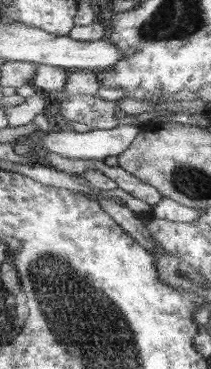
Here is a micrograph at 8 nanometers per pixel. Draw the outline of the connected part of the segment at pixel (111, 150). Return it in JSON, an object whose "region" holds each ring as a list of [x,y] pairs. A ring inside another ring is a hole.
{"region":[[[121,124],[113,129],[92,129],[88,132],[77,132],[65,127],[56,129],[53,125],[49,131],[43,132],[40,144],[45,148],[45,151],[53,152],[63,158],[104,160],[107,157],[119,157],[121,153],[125,153],[131,147],[131,144],[135,142],[140,131],[140,126],[134,124]]]}

